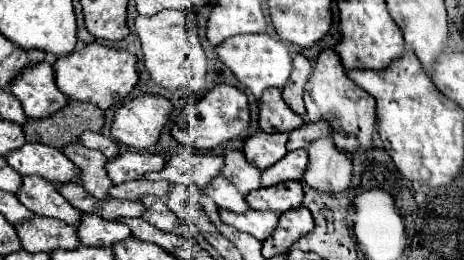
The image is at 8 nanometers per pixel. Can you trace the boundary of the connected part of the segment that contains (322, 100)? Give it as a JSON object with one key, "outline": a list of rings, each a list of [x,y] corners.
{"outline":[[[322,49],[316,59],[316,67],[304,87],[304,101],[310,121],[326,119],[332,127],[332,139],[340,151],[358,151],[372,145],[372,133],[376,129],[374,99],[360,87],[356,87],[342,67],[342,61],[334,49]]]}

